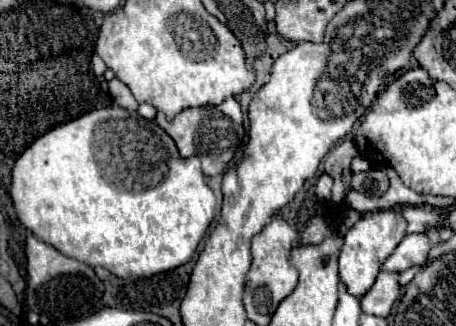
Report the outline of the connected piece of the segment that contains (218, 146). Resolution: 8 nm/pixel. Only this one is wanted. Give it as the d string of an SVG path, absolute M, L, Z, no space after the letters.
M228 98L222 106L216 106L216 108L182 110L182 114L178 114L172 122L168 122L162 112L158 112L156 122L176 142L182 158L190 158L190 156L200 158L202 170L206 176L218 176L226 170L228 162L232 160L232 156L240 144L240 136L244 136L242 110L240 110L240 104L236 98Z

